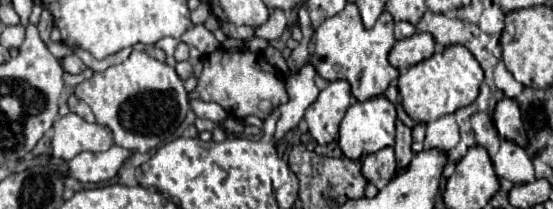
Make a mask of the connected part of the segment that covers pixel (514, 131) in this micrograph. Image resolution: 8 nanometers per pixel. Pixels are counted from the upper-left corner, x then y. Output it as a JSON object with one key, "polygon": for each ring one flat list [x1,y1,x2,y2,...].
{"polygon":[[514,98,498,100,492,118,494,118,494,126,502,138,512,140,520,146,528,146,528,138,526,138,526,132,522,126,520,108,518,108,518,102]]}

